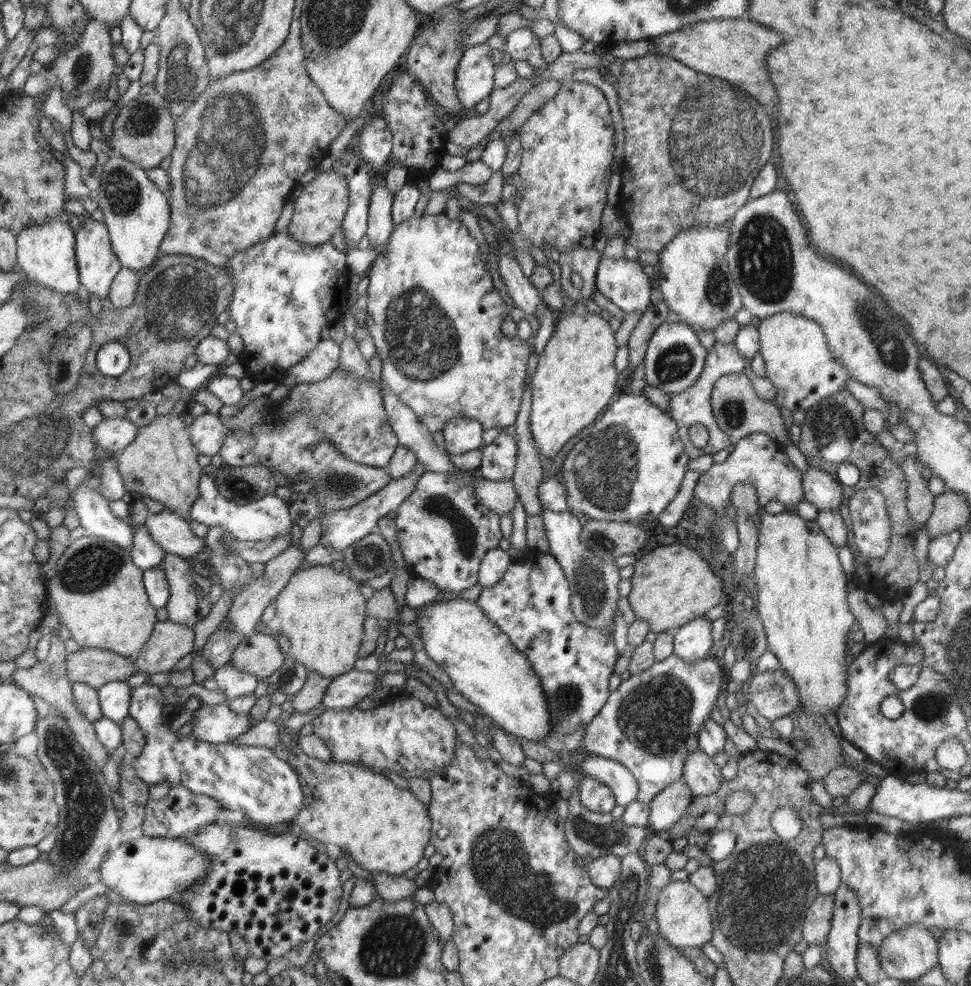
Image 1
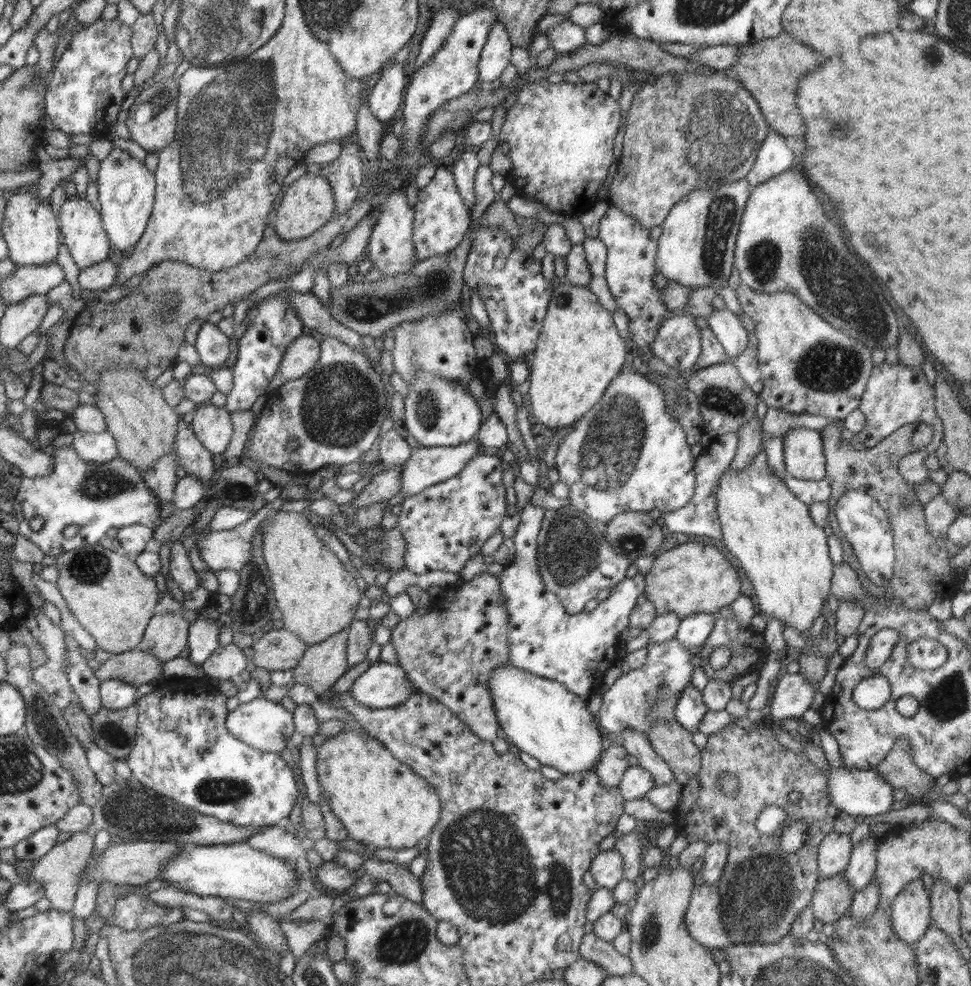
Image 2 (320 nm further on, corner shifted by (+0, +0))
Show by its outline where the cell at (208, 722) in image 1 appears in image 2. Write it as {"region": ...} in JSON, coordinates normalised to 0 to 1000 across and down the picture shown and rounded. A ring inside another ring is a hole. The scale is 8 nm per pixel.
{"region":[[[270,706],[260,712],[247,714],[241,721],[236,722],[233,740],[240,748],[252,753],[261,760],[287,765],[299,756],[300,747],[304,744],[302,724],[288,713],[276,711]]]}

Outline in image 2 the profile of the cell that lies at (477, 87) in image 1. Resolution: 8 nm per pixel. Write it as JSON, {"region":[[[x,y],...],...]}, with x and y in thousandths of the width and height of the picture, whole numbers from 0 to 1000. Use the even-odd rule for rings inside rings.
{"region":[[[518,22],[507,23],[492,64],[492,84],[507,84],[526,63],[527,44]]]}

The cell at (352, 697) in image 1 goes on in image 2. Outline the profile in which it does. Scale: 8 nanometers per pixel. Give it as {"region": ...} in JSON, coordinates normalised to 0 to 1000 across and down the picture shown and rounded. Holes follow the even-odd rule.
{"region":[[[390,670],[368,688],[358,703],[371,716],[396,719],[416,715],[426,702],[428,699],[411,674]]]}

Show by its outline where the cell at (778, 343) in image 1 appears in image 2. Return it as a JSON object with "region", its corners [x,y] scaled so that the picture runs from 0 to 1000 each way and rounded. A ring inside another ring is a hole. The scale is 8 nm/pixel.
{"region":[[[766,287],[757,297],[764,315],[777,327],[780,370],[786,383],[782,400],[789,412],[867,426],[885,413],[899,372],[894,352],[850,327],[819,298],[782,297]]]}

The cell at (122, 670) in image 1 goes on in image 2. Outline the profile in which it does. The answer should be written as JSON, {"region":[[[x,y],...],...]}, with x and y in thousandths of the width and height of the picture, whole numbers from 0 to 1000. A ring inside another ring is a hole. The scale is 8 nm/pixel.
{"region":[[[136,659],[114,663],[111,670],[103,672],[102,678],[97,681],[97,684],[104,692],[118,689],[142,699],[148,694],[166,692],[168,673],[157,663]]]}

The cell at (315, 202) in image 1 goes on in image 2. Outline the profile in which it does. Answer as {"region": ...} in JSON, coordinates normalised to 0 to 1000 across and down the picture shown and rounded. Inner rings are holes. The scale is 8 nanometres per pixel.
{"region":[[[314,177],[307,181],[305,185],[299,187],[291,199],[290,205],[284,210],[285,224],[278,227],[284,232],[284,238],[292,244],[305,244],[321,239],[344,220],[346,213],[344,194],[340,186],[331,178]]]}

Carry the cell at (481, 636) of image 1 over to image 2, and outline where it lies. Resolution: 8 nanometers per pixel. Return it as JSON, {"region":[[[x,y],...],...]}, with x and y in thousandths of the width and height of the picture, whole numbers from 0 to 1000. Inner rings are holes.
{"region":[[[527,673],[511,676],[503,689],[503,698],[513,735],[532,761],[583,786],[611,781],[616,775],[625,755],[614,727],[606,721],[606,712],[597,706],[575,692],[554,687]]]}

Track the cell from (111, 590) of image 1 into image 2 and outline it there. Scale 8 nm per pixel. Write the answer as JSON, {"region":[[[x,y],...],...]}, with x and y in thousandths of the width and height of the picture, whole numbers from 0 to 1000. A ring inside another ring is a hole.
{"region":[[[101,551],[84,553],[61,562],[57,573],[61,580],[59,595],[76,627],[97,647],[100,655],[114,663],[140,659],[142,652],[147,648],[153,629],[160,624],[164,610],[164,599],[158,585],[148,582],[135,564],[125,559],[109,557]]]}

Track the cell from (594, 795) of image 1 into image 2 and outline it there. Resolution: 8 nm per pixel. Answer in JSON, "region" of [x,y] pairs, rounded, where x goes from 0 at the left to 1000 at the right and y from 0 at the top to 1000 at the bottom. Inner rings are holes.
{"region":[[[625,755],[611,782],[616,786],[622,799],[637,797],[647,777],[645,760],[639,756]]]}

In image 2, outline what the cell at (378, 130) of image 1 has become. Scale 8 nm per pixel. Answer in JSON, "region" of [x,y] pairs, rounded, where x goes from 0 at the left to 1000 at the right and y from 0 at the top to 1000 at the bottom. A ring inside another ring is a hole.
{"region":[[[402,60],[392,69],[392,77],[381,91],[378,104],[381,114],[400,129],[415,105],[414,97],[418,91],[418,77],[415,66]]]}

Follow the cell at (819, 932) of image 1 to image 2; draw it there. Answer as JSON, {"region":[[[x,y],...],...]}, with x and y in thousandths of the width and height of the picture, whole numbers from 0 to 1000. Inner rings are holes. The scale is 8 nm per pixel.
{"region":[[[869,885],[846,889],[837,904],[834,918],[844,935],[858,936],[875,925],[881,905]]]}

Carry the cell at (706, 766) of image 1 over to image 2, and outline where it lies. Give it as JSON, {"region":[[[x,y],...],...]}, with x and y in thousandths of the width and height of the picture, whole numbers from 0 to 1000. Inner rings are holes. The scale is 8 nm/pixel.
{"region":[[[678,732],[669,738],[670,758],[686,772],[695,792],[704,797],[712,792],[722,776],[722,760],[713,752],[713,743],[696,732]]]}

